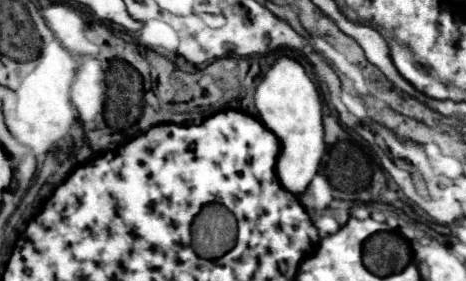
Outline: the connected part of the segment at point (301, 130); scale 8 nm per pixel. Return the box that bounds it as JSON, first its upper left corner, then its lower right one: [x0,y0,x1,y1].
[255,57,325,195]

